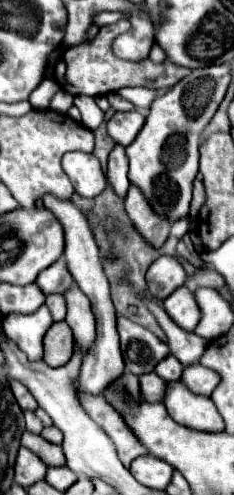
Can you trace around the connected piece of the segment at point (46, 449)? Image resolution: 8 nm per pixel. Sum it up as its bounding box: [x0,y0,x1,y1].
[22,431,66,467]

